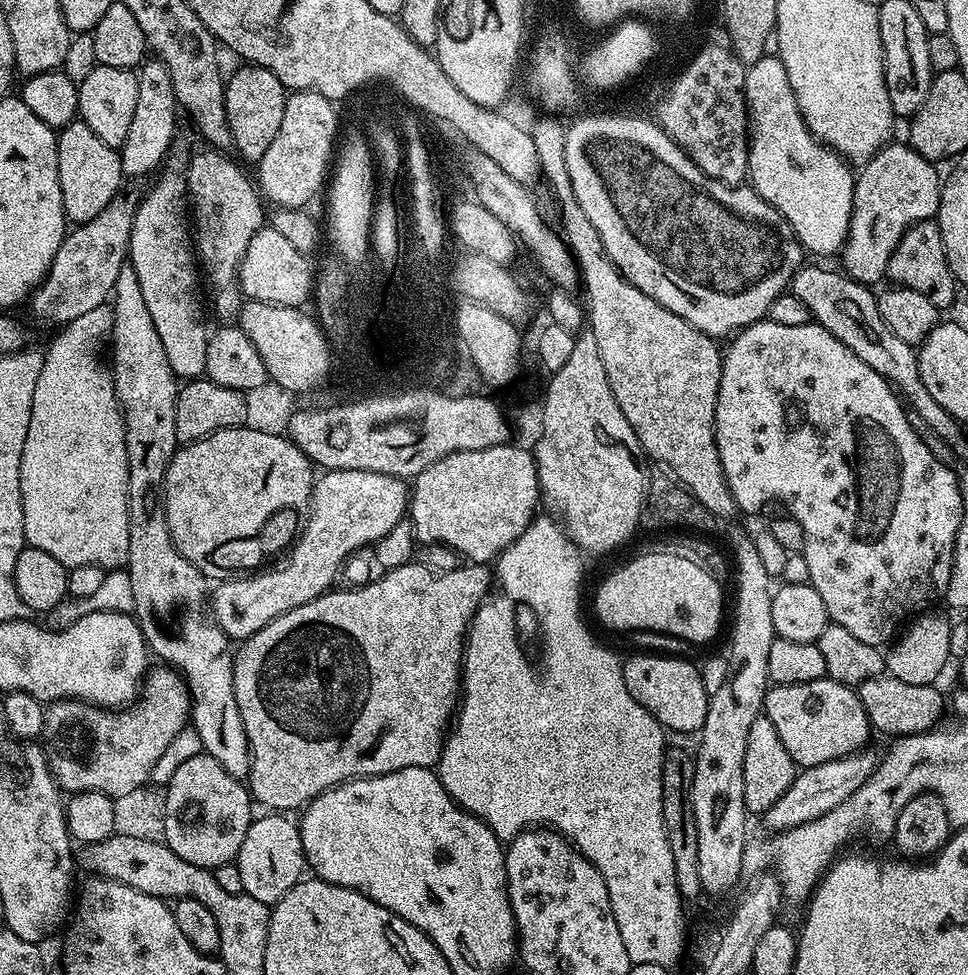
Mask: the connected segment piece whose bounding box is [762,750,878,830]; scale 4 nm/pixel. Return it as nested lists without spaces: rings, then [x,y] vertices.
[[[868,751],[852,752],[848,756],[834,758],[830,762],[822,762],[818,766],[797,771],[794,782],[786,790],[786,794],[782,794],[782,798],[778,798],[774,806],[762,813],[765,826],[772,828],[768,830],[783,830],[793,828],[795,824],[804,824],[807,820],[818,818],[842,803],[876,768],[877,753]]]

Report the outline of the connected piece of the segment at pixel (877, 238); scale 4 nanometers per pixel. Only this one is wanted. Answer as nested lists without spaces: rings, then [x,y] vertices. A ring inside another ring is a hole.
[[[889,142],[878,150],[859,169],[854,186],[854,202],[852,203],[852,227],[848,230],[848,238],[842,249],[844,256],[843,271],[852,280],[869,286],[875,285],[875,280],[884,280],[890,254],[898,246],[900,239],[906,234],[906,230],[912,225],[923,220],[933,219],[940,208],[940,190],[942,176],[936,173],[937,165],[933,161],[922,158],[912,149],[907,142]]]

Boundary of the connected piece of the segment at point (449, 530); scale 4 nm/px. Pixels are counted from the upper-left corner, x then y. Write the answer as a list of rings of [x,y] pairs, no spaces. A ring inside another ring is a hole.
[[[516,442],[499,444],[498,446],[490,446],[486,450],[462,450],[454,452],[442,458],[438,462],[434,462],[426,470],[422,470],[422,474],[414,477],[410,484],[410,519],[412,521],[412,529],[416,532],[417,541],[421,545],[432,544],[437,540],[440,544],[449,544],[456,552],[461,552],[465,557],[465,561],[473,564],[488,564],[495,561],[501,552],[504,552],[509,546],[517,540],[525,530],[532,525],[533,520],[538,515],[536,503],[541,503],[542,493],[540,490],[540,479],[536,473],[536,458],[531,451],[528,452],[524,448],[519,448]]]

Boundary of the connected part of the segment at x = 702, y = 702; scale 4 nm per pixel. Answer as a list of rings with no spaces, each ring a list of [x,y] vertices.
[[[632,656],[623,661],[626,690],[669,733],[699,733],[706,722],[709,693],[702,686],[699,667],[672,656]]]

